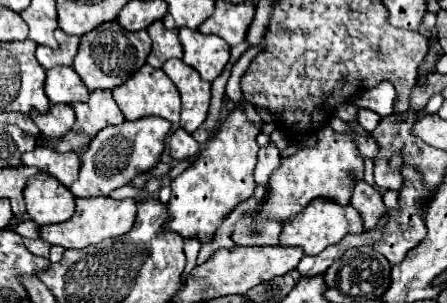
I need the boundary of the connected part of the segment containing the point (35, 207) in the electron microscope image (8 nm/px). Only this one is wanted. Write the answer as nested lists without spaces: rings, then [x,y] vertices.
[[[39,172],[27,182],[25,188],[25,206],[27,214],[39,226],[57,224],[73,216],[75,212],[75,196],[71,190],[53,176]]]

